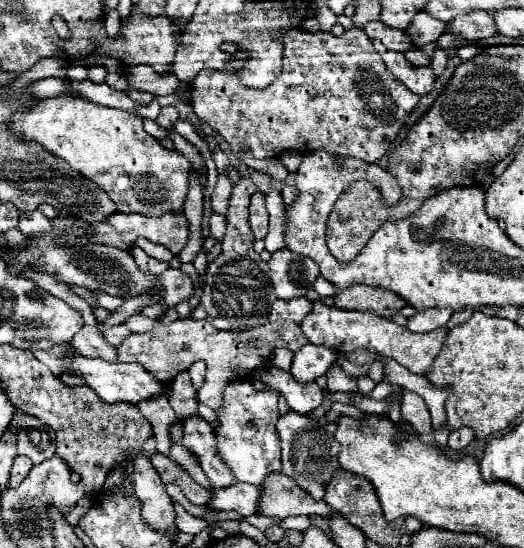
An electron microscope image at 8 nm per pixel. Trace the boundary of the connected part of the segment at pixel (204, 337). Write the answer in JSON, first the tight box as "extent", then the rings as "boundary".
{"extent":[116,317,308,409],"boundary":[[[178,317],[172,323],[156,321],[152,331],[146,333],[130,333],[122,345],[116,347],[118,361],[122,363],[140,363],[148,373],[154,373],[158,381],[168,383],[180,371],[186,371],[192,363],[204,361],[208,365],[206,383],[198,390],[198,399],[204,405],[218,409],[222,407],[222,389],[232,379],[244,379],[250,371],[262,369],[270,363],[270,355],[276,347],[286,347],[290,351],[298,351],[304,347],[308,339],[300,331],[298,323],[286,321],[278,329],[246,329],[246,331],[220,331],[214,329],[208,321],[194,321],[194,317]]]}

